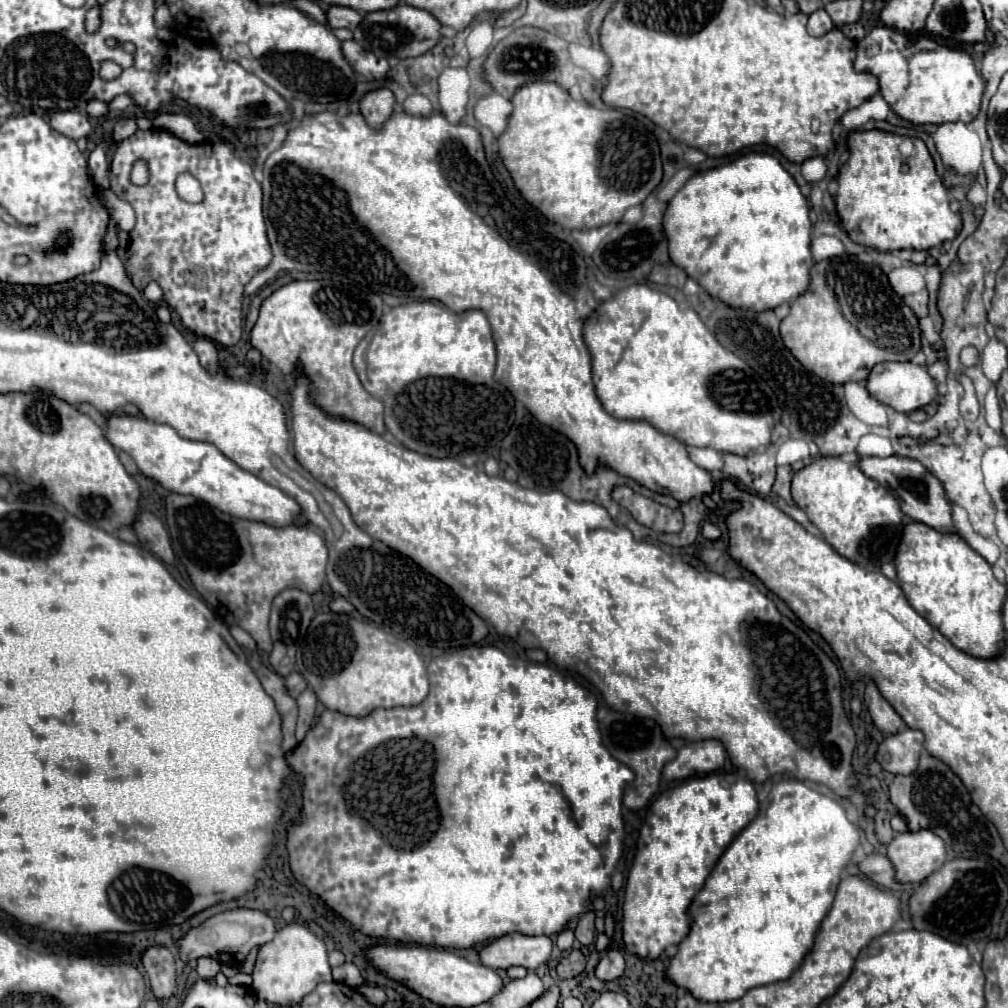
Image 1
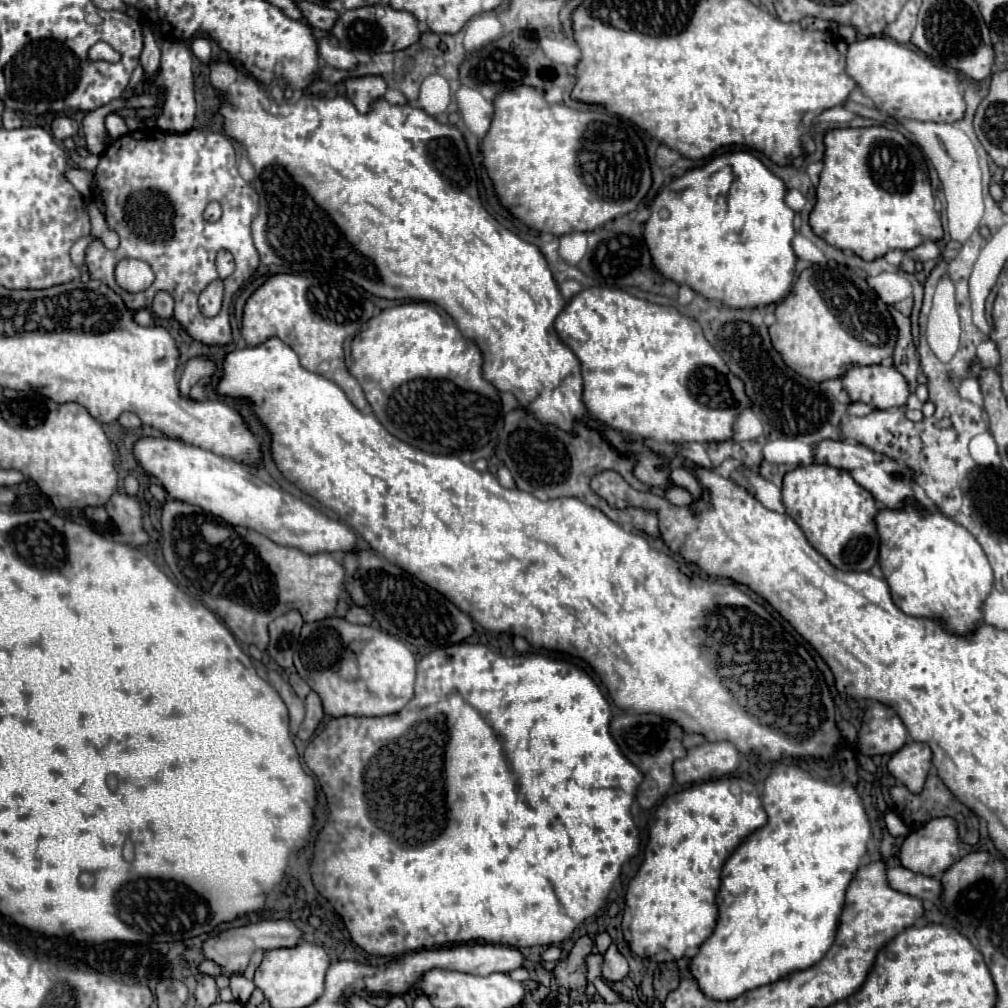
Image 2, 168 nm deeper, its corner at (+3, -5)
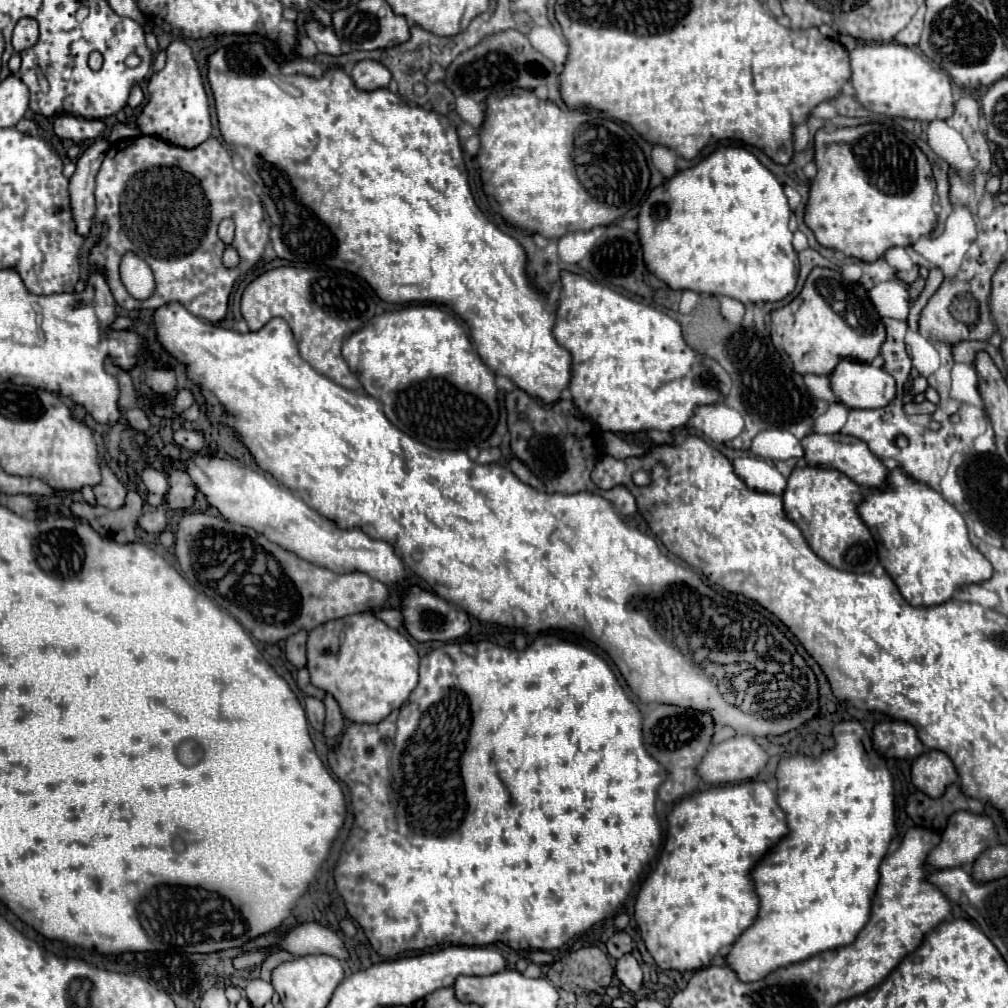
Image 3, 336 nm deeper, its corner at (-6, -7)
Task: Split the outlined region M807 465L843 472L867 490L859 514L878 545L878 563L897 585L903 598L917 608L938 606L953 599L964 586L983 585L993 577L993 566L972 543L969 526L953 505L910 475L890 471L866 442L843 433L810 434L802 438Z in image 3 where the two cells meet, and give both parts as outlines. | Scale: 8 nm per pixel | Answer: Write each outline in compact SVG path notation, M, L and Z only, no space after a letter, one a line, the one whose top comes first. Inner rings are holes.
M813 433L802 438L802 445L805 451L803 458L807 465L839 470L856 484L862 485L865 490L887 489L890 470L883 466L883 462L869 449L867 443L859 438L843 433L828 435Z
M890 471L887 489L865 492L859 514L878 545L878 563L897 585L903 598L917 608L938 606L953 599L964 586L983 585L993 577L993 566L972 543L969 526L953 505L910 475Z

